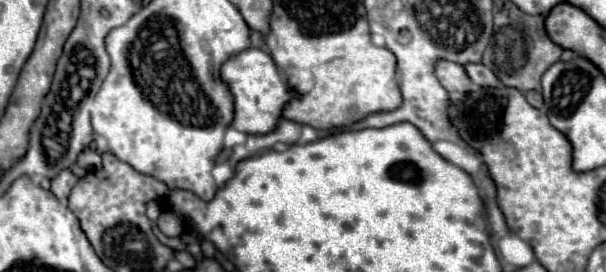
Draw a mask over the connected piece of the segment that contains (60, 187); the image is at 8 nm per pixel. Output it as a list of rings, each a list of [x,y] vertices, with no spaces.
[[[66,168],[66,170],[62,170],[58,176],[52,178],[52,192],[56,194],[56,198],[66,200],[76,182],[78,182],[78,176],[74,176],[74,172]]]

